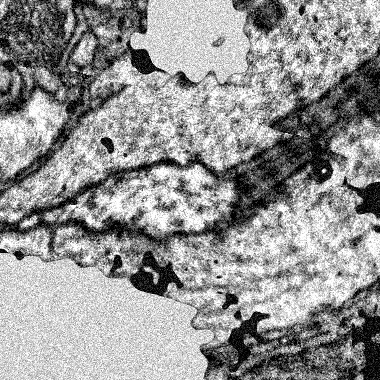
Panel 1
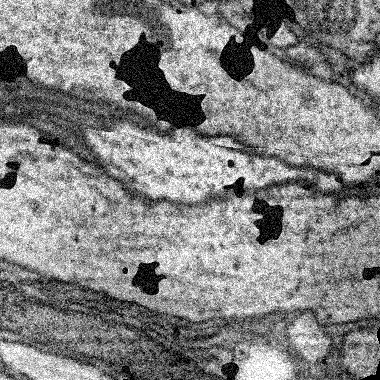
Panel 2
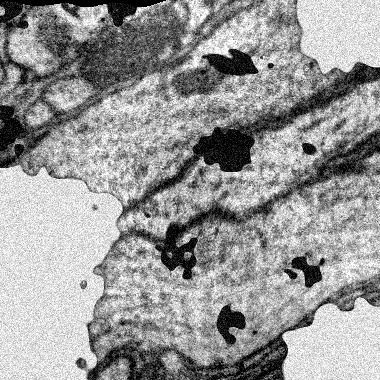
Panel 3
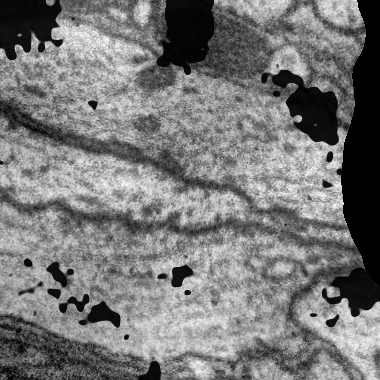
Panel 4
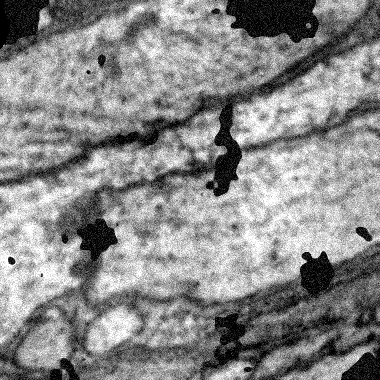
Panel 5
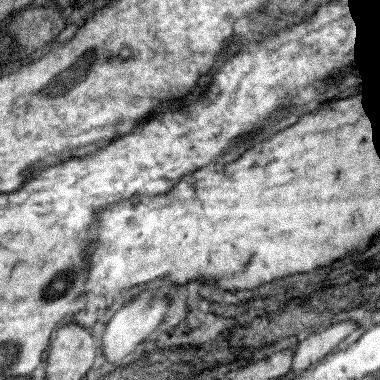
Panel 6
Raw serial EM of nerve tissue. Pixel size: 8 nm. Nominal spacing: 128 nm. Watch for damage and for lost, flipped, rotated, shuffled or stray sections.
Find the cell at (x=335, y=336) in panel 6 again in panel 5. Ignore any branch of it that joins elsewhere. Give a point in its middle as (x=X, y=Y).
(x=287, y=356)

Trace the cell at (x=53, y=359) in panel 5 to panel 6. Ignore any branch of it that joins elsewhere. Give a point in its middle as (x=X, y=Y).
(x=73, y=353)

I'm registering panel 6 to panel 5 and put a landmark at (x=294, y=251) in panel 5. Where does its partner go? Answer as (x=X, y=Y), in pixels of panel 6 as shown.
(x=266, y=258)

